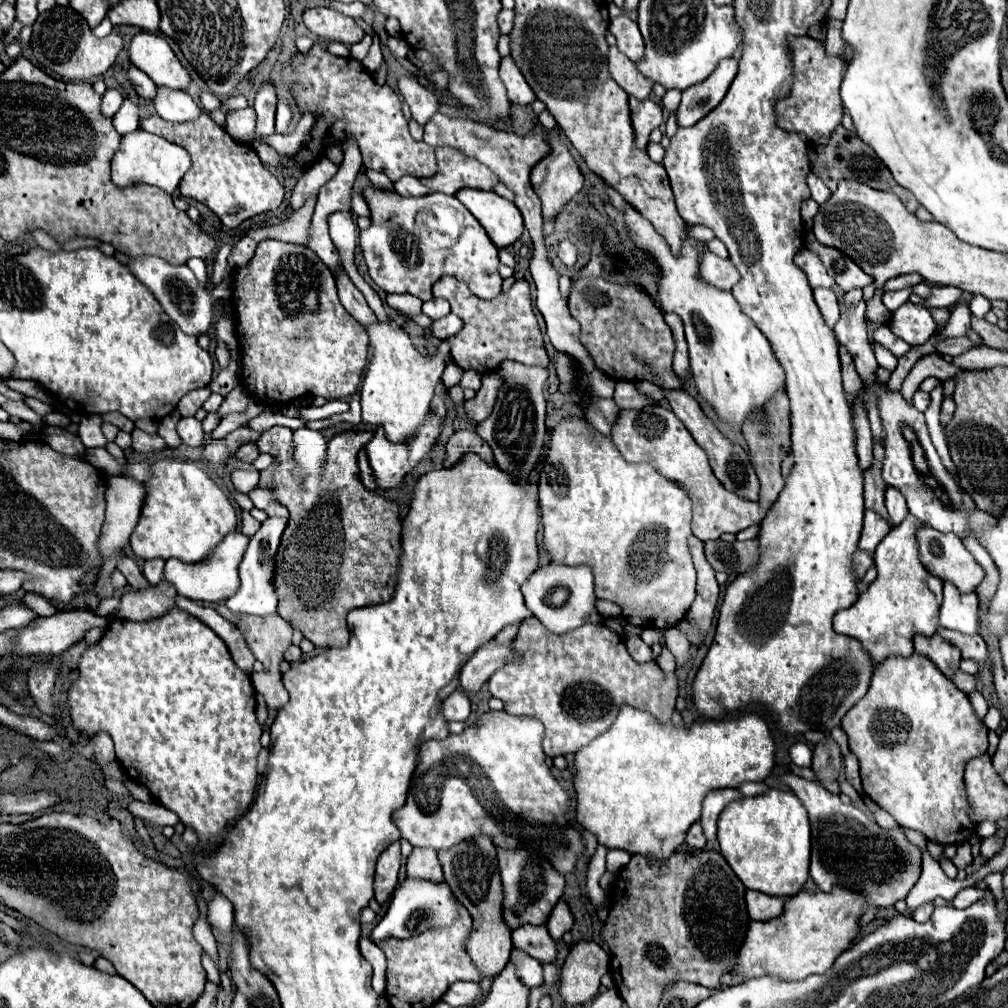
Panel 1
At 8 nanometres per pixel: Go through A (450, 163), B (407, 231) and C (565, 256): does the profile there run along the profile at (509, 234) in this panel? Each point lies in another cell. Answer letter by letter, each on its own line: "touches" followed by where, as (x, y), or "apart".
A: touches (473, 188)
B: touches (477, 221)
C: apart

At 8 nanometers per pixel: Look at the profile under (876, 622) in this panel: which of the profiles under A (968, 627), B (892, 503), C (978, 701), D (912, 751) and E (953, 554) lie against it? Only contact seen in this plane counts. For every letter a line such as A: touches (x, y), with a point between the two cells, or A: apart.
A: touches (940, 603)
B: touches (902, 521)
C: apart
D: touches (895, 655)
E: touches (920, 559)

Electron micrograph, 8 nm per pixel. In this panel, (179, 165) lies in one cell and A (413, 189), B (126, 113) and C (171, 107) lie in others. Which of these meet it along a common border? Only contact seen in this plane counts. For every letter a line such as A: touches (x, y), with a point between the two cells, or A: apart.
A: apart
B: touches (129, 133)
C: apart

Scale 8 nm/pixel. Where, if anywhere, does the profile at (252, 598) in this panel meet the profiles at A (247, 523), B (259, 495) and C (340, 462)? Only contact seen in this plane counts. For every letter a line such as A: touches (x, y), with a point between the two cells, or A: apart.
A: touches (256, 531)
B: touches (278, 516)
C: touches (273, 567)

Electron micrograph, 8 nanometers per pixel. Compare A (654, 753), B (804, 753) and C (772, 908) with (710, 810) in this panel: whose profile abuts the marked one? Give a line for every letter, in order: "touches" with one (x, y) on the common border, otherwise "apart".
A: touches (709, 792)
B: apart
C: apart

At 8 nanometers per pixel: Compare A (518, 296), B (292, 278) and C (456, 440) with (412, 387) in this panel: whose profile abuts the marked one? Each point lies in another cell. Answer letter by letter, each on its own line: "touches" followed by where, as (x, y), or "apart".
A: touches (449, 350)
B: touches (369, 356)
C: apart

